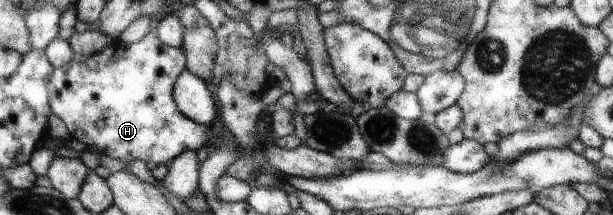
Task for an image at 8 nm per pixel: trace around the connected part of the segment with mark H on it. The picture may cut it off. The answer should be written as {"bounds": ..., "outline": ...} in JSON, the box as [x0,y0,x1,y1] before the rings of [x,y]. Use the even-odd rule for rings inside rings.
{"bounds":[48,31,216,167],"outline":[[[150,31],[143,39],[140,39],[134,44],[127,45],[117,39],[111,45],[102,49],[99,53],[92,53],[91,55],[74,54],[69,63],[63,67],[55,68],[50,75],[48,83],[48,93],[50,94],[50,108],[53,114],[58,115],[65,123],[68,132],[71,133],[71,138],[75,138],[91,148],[97,149],[100,153],[104,153],[109,157],[119,159],[123,163],[128,163],[132,159],[141,159],[145,161],[150,167],[156,167],[164,163],[169,164],[170,160],[174,160],[178,155],[186,151],[193,152],[207,152],[211,147],[211,143],[216,140],[216,128],[208,125],[200,124],[192,118],[188,118],[176,105],[174,100],[175,83],[179,76],[186,71],[186,55],[183,49],[167,45],[159,39],[158,35]]]}

